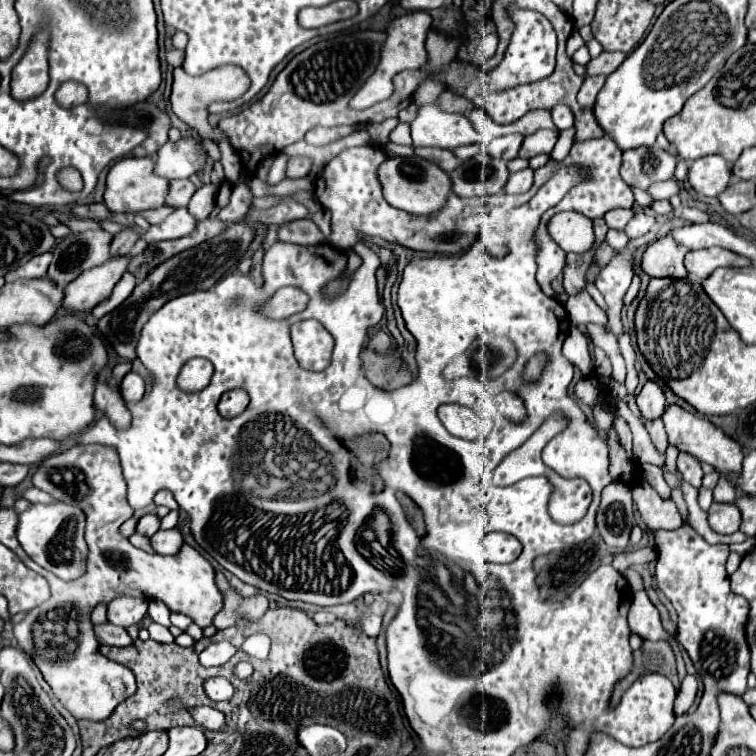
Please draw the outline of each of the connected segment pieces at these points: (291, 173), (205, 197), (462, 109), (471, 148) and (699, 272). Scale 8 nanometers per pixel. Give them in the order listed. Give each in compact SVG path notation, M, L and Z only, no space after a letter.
M291 157L287 161L285 177L287 179L299 179L299 177L305 177L309 171L311 171L311 161L307 157Z
M203 185L201 189L195 191L195 195L191 197L189 201L189 213L197 219L197 221L203 221L209 217L209 213L213 211L215 207L215 197L217 197L217 191L219 187L217 185Z
M443 91L439 97L439 103L443 107L443 111L457 111L457 113L469 113L469 109L473 109L473 103L465 97L453 95L451 91Z
M476 144L466 145L458 147L454 150L455 155L461 159L462 162L465 162L473 158L476 154L479 153L479 146Z
M709 247L699 251L689 251L685 257L685 267L689 275L697 279L707 279L717 267L749 267L751 261L737 253L729 253L721 247Z

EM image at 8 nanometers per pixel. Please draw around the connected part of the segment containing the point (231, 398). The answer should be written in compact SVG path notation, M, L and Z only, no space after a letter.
M233 389L229 393L223 393L221 395L221 401L219 401L219 413L223 417L235 417L239 413L245 411L245 405L249 403L249 395L243 391L243 389Z

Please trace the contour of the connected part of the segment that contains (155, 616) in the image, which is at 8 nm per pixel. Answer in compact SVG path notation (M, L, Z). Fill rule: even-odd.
M149 601L149 611L147 611L147 615L149 615L155 623L159 623L159 625L163 625L163 627L171 627L171 621L169 621L171 611L167 609L165 603L161 603L161 601Z

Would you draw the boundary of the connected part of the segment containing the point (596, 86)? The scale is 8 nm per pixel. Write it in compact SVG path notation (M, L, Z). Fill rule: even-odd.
M589 77L589 79L585 79L583 81L583 85L581 85L581 89L579 89L579 93L577 93L577 103L585 109L585 105L587 105L587 109L589 107L593 107L593 103L595 103L595 97L597 97L597 93L601 91L601 87L603 87L603 83L605 83L605 77Z

